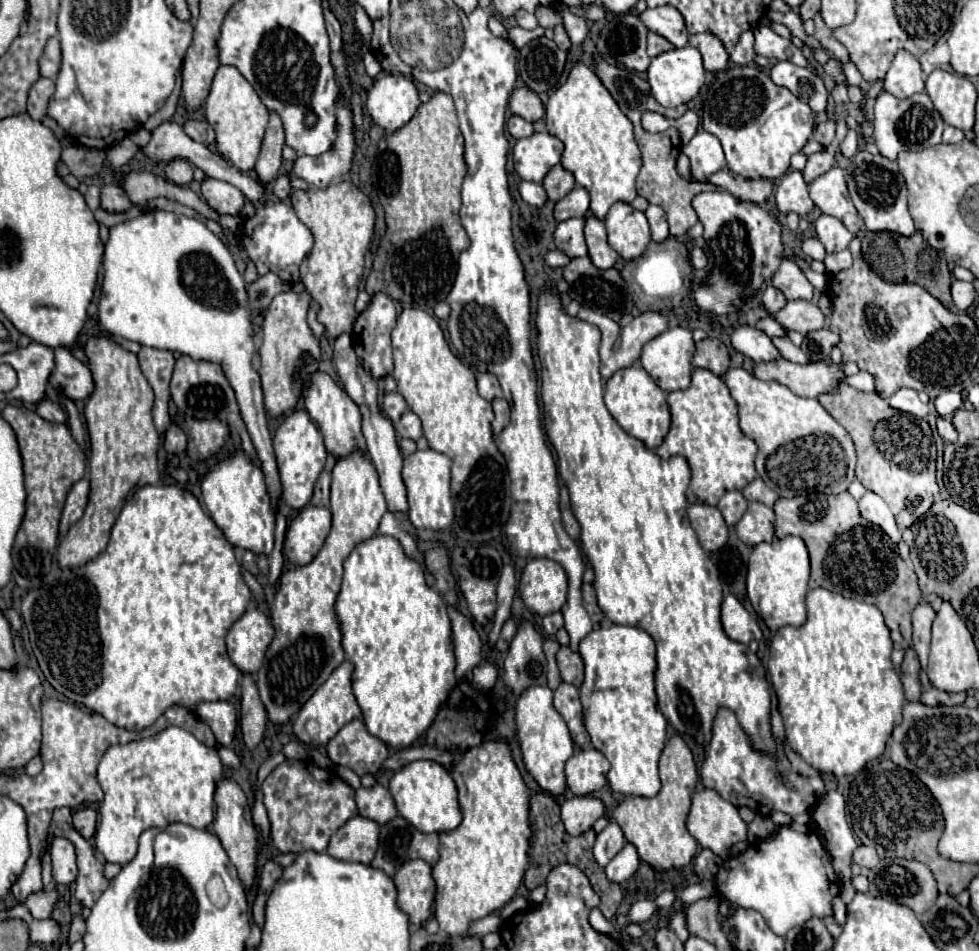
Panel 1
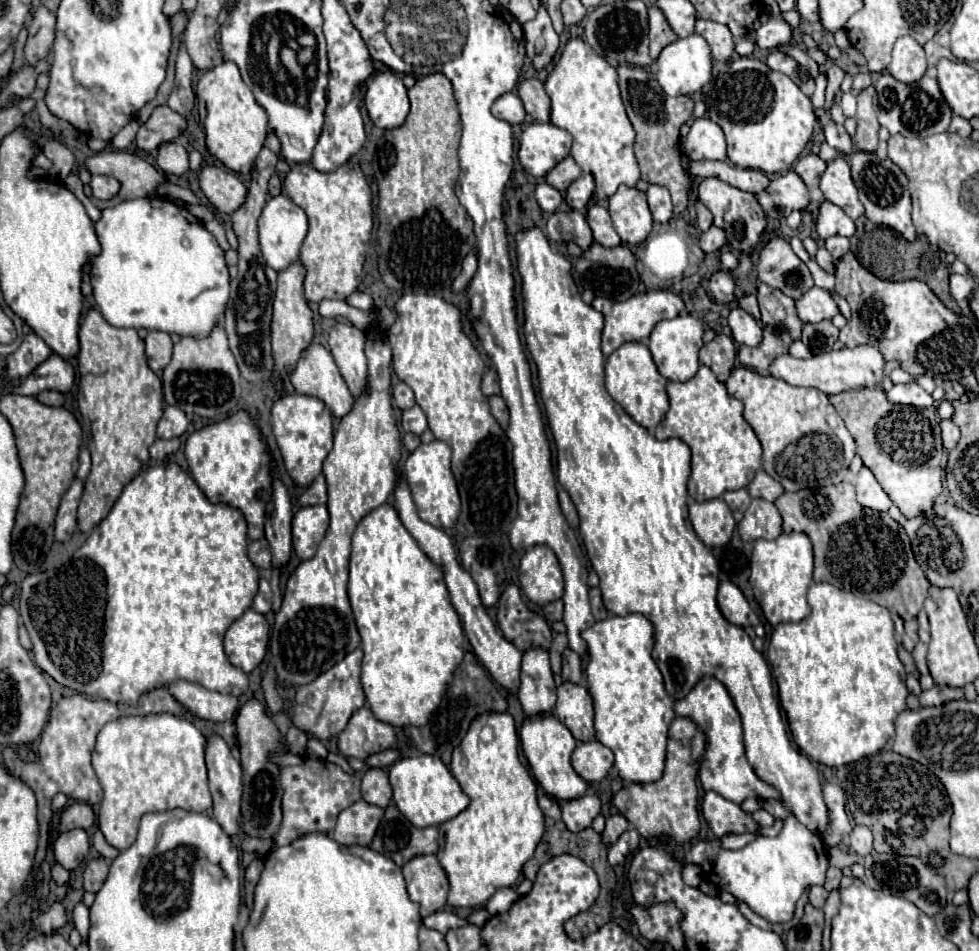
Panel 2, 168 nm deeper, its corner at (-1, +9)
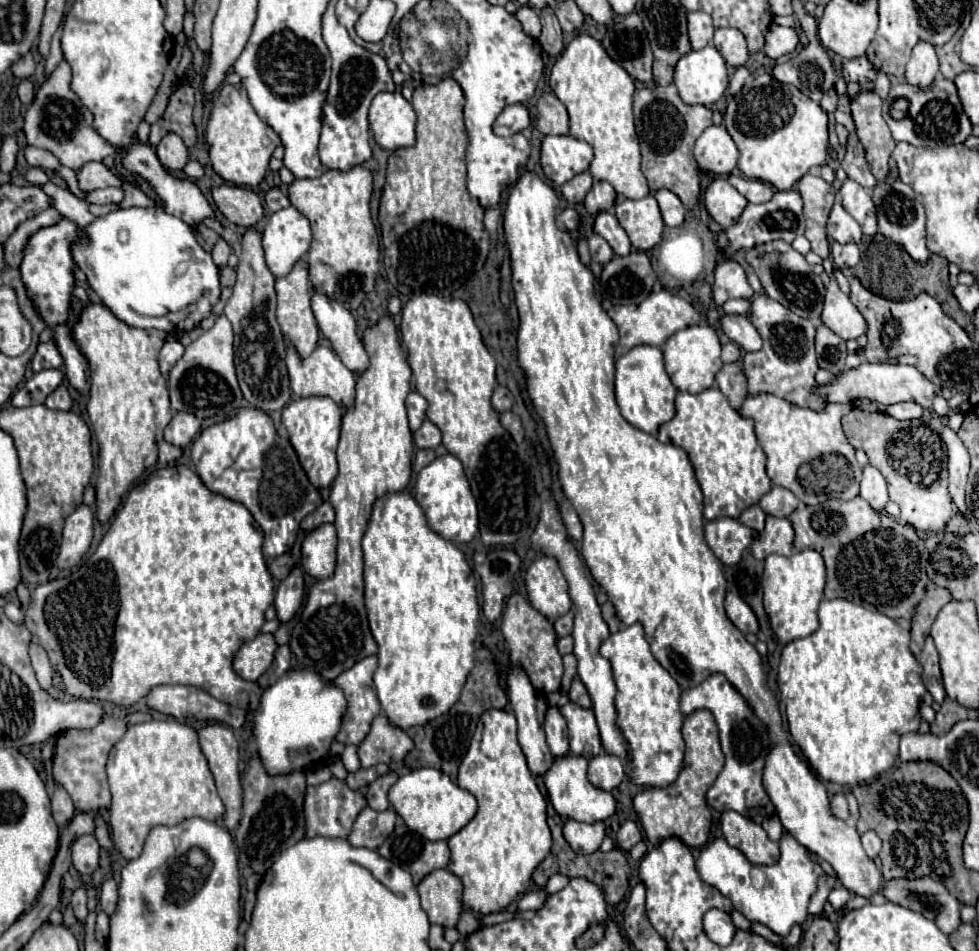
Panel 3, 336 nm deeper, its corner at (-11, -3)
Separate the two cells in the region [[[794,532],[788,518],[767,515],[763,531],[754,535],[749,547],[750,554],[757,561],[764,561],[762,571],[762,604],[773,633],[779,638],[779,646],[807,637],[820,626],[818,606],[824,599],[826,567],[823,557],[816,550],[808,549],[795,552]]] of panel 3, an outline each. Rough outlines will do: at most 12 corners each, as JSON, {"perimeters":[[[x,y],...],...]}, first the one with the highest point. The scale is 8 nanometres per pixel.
{"perimeters":[[[767,515],[749,547],[757,561],[791,556],[794,532],[788,518]],[[816,550],[771,554],[762,604],[779,646],[820,626]]]}

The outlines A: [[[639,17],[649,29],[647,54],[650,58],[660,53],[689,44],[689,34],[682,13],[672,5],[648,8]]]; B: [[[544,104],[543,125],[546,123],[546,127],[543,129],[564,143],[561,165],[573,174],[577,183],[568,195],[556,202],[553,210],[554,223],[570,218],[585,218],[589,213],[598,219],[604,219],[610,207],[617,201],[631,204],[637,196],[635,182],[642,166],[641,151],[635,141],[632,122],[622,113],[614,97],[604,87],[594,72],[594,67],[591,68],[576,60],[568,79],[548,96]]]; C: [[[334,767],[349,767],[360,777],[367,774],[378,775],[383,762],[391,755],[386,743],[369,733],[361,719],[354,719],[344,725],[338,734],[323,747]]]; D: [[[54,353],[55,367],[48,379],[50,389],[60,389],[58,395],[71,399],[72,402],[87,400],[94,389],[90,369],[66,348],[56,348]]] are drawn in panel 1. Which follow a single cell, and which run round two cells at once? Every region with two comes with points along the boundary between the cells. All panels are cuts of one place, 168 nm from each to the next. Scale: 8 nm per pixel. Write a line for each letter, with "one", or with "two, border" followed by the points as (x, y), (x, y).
A: two, border (649, 31), (657, 32), (675, 47)
B: two, border (576, 184), (579, 184), (588, 193), (588, 210), (590, 212)
C: one
D: one

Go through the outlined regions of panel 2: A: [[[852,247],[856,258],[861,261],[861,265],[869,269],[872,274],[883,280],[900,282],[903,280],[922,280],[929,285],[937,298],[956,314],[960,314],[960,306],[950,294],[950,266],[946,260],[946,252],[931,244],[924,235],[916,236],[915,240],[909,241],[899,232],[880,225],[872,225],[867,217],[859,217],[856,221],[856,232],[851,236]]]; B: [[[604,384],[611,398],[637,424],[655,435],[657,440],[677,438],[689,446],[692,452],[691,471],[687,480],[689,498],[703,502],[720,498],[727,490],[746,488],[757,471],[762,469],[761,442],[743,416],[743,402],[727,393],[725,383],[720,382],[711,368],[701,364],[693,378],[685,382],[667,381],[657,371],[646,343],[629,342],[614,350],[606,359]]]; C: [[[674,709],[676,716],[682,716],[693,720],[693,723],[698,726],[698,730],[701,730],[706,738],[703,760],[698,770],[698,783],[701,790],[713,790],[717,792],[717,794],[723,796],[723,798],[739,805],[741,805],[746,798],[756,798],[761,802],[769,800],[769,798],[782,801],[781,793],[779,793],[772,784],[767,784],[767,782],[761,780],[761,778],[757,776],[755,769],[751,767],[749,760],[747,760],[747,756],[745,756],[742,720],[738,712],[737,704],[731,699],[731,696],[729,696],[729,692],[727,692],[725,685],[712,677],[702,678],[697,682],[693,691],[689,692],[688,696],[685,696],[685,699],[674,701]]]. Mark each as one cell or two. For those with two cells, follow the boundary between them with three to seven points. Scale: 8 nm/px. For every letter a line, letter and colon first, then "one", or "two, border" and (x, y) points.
A: one
B: two, border (668, 381), (665, 389), (668, 395), (669, 407), (663, 419), (652, 433)
C: one

